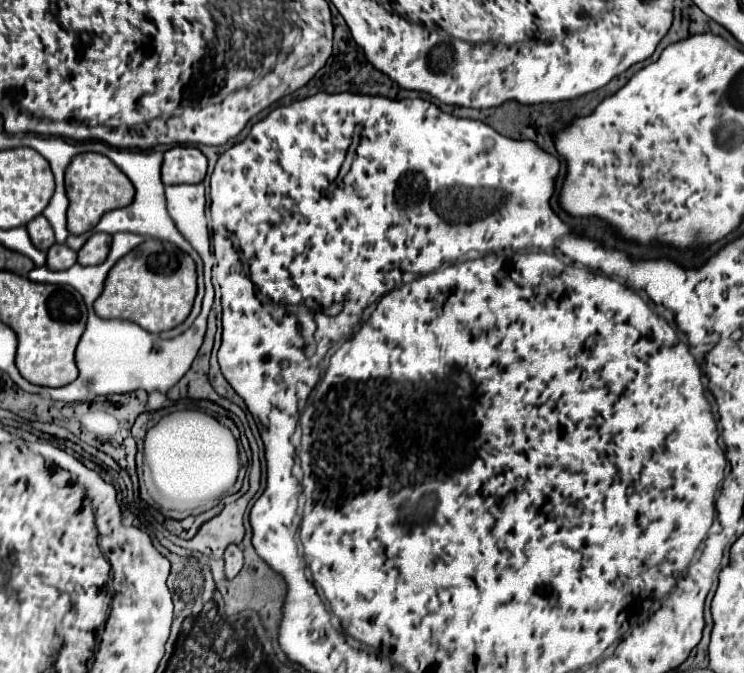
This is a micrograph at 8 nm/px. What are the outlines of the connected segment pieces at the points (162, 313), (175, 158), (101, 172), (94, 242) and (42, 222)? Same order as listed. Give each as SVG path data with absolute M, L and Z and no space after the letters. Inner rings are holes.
M147 239L113 265L93 309L103 319L127 319L139 323L149 333L163 333L187 319L195 293L197 273L193 259L173 243Z
M173 147L165 151L161 179L165 185L201 183L207 173L207 159L197 147Z
M81 153L73 157L73 161L65 171L65 187L69 199L67 229L71 235L81 235L93 229L107 211L131 205L135 195L135 187L127 179L127 175L121 173L119 167L109 157L99 153Z
M93 233L87 243L77 253L79 265L99 265L107 259L111 247L111 235L107 233Z
M39 215L37 219L33 219L29 225L27 225L27 231L29 231L29 237L33 241L33 245L39 249L39 251L47 251L53 243L55 243L55 237L53 237L53 229L49 225L49 221Z

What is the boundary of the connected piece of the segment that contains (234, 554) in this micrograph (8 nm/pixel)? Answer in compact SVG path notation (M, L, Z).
M229 545L225 549L225 575L233 579L243 567L243 549L239 545Z

